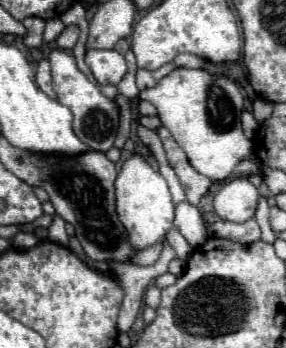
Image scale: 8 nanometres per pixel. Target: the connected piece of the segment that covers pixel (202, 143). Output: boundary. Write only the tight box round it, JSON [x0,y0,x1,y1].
[144,69,252,181]

